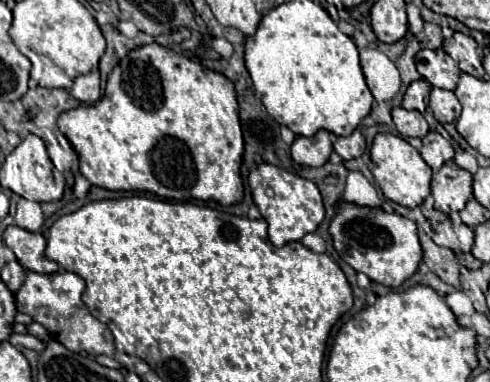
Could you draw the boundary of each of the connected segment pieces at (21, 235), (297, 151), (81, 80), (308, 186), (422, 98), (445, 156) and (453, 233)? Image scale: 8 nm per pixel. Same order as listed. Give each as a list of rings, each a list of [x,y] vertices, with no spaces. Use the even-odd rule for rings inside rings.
[[[8,226],[4,230],[4,242],[6,246],[16,254],[18,262],[32,272],[38,274],[54,274],[60,266],[44,256],[46,240],[42,234],[28,232],[20,226]]]
[[[318,130],[314,136],[298,136],[292,144],[292,158],[298,164],[306,166],[322,166],[328,162],[332,154],[332,138],[326,130]]]
[[[92,70],[84,76],[78,76],[70,88],[70,94],[84,104],[94,104],[96,100],[100,100],[100,74],[98,74],[98,70]]]
[[[260,164],[248,176],[252,190],[252,200],[258,206],[262,218],[268,222],[268,238],[274,246],[284,246],[292,240],[302,240],[302,236],[314,232],[324,220],[322,196],[314,182],[304,180],[292,172],[276,168],[272,164]]]
[[[416,80],[408,86],[406,94],[404,94],[404,100],[402,100],[402,106],[406,110],[418,110],[424,114],[426,106],[428,106],[428,96],[430,96],[430,90],[432,86],[426,82],[426,80]]]
[[[428,132],[422,138],[422,148],[420,154],[424,158],[424,162],[432,168],[438,170],[446,160],[454,158],[454,148],[450,146],[450,142],[446,138],[442,138],[438,132]]]
[[[440,222],[432,228],[432,240],[438,246],[446,246],[450,250],[460,250],[460,252],[470,252],[472,244],[474,244],[474,232],[470,226],[462,224],[462,222]]]

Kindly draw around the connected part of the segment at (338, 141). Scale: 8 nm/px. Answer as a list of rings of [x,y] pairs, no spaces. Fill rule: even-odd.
[[[354,130],[350,136],[338,136],[334,138],[334,150],[344,158],[344,160],[352,160],[364,154],[366,148],[366,140],[360,134],[360,130]]]

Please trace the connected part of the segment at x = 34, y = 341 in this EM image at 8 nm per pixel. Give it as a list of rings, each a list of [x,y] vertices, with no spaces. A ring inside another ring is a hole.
[[[16,332],[10,336],[10,344],[22,346],[22,348],[32,348],[32,350],[42,350],[44,348],[44,342],[40,342],[38,338],[34,338],[30,334],[16,334]]]

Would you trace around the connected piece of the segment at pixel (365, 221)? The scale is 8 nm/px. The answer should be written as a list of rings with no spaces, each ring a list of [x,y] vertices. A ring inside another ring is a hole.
[[[346,200],[336,204],[336,216],[330,222],[328,232],[332,234],[334,248],[344,262],[356,272],[364,272],[370,280],[384,284],[386,288],[398,288],[418,268],[422,260],[422,246],[418,240],[416,224],[396,212],[384,212],[382,208],[358,206]]]

